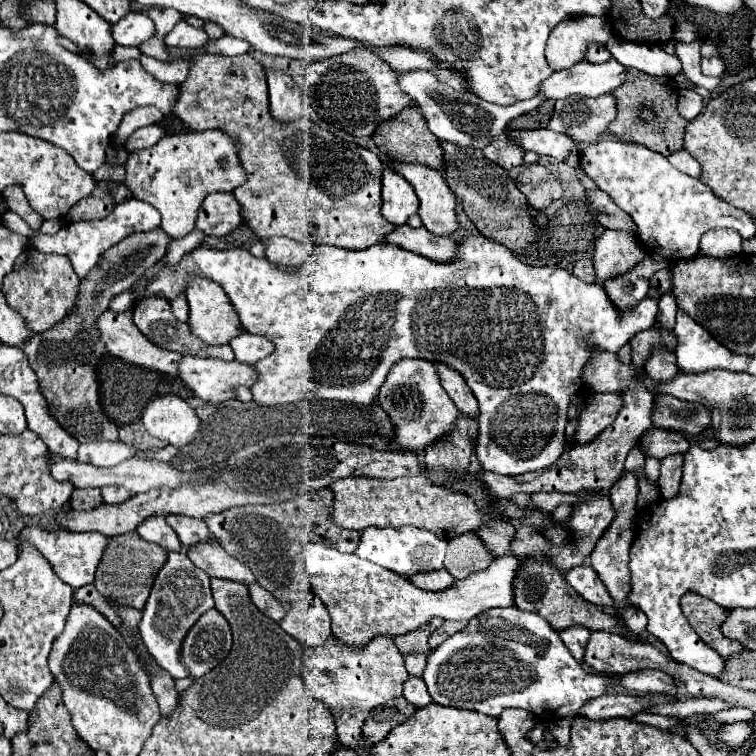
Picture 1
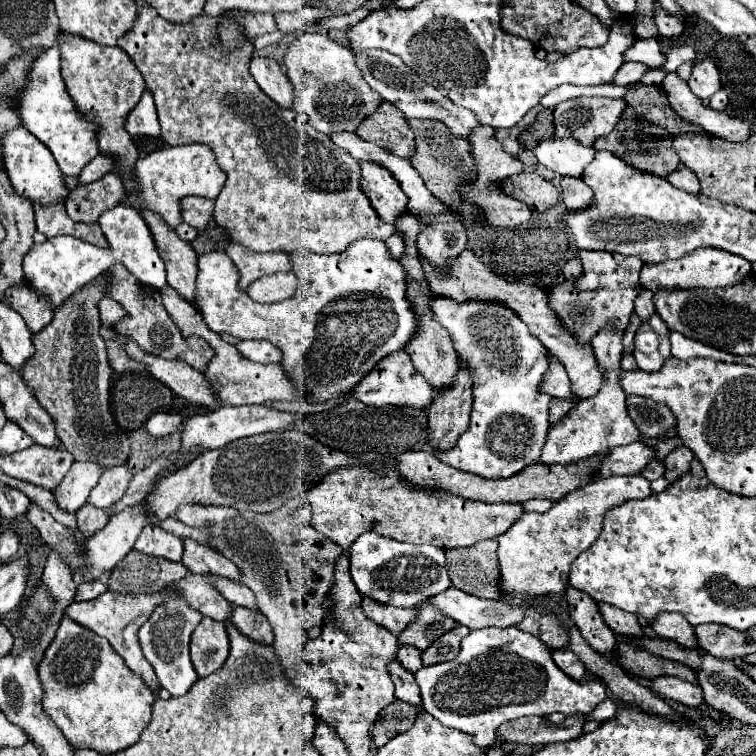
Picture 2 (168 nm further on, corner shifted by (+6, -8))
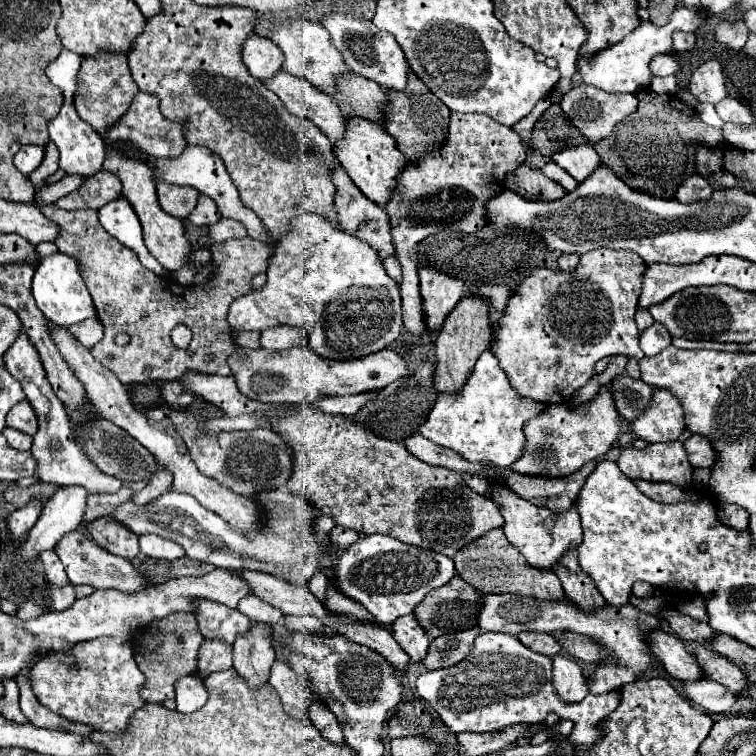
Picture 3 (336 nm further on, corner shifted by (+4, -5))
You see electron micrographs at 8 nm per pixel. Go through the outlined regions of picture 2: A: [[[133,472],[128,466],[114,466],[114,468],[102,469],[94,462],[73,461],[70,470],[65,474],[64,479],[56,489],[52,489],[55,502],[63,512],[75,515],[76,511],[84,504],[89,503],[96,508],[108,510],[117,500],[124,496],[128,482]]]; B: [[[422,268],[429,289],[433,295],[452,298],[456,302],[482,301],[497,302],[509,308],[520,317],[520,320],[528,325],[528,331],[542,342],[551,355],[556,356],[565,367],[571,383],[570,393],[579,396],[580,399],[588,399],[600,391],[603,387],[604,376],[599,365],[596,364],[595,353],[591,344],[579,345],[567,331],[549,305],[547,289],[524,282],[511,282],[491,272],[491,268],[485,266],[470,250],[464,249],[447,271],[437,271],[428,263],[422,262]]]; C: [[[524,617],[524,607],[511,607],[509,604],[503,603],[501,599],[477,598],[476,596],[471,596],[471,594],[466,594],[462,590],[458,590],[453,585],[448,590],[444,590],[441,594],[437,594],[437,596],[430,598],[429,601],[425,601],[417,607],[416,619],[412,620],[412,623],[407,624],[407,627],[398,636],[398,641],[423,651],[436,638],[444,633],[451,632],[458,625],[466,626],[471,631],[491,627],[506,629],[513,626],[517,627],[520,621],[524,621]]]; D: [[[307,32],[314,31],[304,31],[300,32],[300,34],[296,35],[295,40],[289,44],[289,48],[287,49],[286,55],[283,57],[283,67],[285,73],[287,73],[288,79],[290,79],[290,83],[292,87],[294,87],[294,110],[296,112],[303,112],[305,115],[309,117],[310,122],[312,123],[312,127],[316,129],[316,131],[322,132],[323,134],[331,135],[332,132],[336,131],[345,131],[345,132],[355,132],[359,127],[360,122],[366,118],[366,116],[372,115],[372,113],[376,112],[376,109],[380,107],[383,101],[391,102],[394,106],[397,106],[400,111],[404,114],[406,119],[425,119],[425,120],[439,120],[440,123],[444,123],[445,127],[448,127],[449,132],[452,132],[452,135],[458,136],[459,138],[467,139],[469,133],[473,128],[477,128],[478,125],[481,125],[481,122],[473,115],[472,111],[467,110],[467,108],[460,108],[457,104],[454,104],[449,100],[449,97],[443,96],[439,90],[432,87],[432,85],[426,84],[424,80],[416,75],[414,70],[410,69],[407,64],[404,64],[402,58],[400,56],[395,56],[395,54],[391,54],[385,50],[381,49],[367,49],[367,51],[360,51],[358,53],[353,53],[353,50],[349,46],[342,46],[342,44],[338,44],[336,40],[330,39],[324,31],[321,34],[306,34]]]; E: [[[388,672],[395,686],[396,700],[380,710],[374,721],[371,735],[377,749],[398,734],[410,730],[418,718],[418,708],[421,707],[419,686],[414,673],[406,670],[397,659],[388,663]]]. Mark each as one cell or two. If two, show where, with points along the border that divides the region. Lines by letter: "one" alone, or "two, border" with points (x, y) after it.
A: two, border (103, 469), (87, 496), (87, 502)
B: one
C: two, border (428, 601), (444, 614), (459, 624)
D: two, border (354, 53), (355, 65), (363, 79), (383, 100)
E: two, border (396, 699), (407, 701), (417, 708)

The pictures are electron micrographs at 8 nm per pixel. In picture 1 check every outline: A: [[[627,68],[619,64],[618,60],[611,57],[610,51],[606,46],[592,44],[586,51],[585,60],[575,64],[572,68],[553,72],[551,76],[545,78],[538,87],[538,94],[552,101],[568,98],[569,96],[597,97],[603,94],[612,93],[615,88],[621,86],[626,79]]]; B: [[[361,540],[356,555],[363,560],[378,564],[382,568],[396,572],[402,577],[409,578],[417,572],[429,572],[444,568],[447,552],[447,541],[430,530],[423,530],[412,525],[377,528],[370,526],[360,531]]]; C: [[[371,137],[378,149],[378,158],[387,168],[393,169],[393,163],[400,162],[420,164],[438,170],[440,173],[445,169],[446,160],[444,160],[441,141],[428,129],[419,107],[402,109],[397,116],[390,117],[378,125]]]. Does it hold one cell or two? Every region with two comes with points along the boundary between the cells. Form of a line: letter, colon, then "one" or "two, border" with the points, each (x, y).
A: two, border (610, 56), (602, 62), (591, 62), (585, 58)
B: one
C: one

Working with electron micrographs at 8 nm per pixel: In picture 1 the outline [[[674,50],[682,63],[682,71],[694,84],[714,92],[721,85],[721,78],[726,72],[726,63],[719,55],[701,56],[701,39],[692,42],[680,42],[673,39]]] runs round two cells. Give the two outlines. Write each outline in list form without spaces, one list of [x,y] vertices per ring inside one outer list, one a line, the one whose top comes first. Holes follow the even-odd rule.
[[[673,39],[674,50],[678,59],[682,63],[682,71],[694,84],[704,87],[710,92],[714,92],[721,85],[721,77],[708,77],[703,75],[701,69],[701,39],[692,42],[680,42]]]
[[[719,55],[701,58],[702,73],[708,77],[723,77],[726,72],[726,63],[720,59]]]

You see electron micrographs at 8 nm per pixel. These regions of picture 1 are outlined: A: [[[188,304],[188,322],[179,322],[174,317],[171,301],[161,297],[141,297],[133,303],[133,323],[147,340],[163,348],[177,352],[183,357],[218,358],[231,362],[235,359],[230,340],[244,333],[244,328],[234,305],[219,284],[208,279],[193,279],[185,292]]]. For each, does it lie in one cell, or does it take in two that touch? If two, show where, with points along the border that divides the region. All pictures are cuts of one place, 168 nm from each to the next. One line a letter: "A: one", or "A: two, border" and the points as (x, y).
A: two, border (187, 323), (189, 328), (202, 340), (214, 345), (228, 344)

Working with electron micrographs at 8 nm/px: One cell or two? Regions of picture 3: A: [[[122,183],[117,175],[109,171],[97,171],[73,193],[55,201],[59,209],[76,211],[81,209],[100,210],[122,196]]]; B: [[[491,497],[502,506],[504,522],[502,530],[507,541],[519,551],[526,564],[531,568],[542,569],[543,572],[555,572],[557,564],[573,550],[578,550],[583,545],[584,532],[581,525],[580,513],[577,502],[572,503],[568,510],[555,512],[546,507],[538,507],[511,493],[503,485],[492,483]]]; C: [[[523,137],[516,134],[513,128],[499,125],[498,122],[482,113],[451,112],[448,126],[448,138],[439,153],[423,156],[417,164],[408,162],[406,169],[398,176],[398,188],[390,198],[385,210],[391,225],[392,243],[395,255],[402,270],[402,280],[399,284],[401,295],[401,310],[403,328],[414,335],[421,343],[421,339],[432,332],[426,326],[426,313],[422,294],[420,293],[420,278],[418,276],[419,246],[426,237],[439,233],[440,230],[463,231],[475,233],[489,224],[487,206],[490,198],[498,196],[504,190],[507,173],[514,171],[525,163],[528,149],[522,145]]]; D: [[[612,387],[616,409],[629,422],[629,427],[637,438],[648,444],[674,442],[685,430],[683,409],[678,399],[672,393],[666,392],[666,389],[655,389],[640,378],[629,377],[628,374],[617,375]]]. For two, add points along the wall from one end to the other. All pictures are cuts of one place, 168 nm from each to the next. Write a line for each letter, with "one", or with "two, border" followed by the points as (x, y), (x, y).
A: one
B: one
C: one
D: two, border (656, 389), (653, 393), (653, 398), (645, 410), (629, 422)

